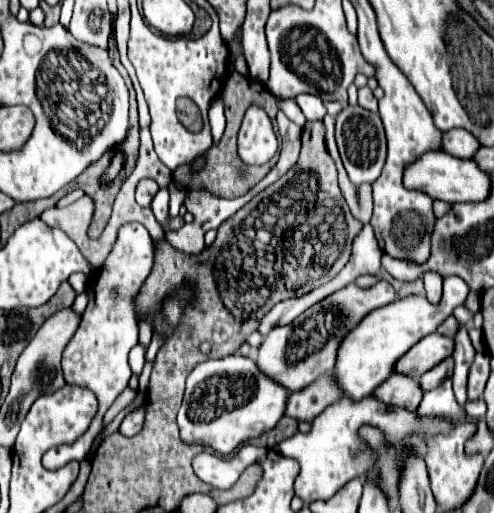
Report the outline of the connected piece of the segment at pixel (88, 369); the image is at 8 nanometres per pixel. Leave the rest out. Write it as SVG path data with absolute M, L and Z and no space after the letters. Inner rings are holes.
M131 222L119 230L115 248L113 248L111 256L107 258L105 266L95 274L95 282L93 282L93 276L89 278L89 284L87 284L89 304L83 312L83 320L81 320L77 332L73 334L73 338L69 340L67 348L63 352L63 372L65 372L65 380L69 384L89 388L97 396L99 412L95 416L95 422L91 422L87 434L83 434L77 442L59 446L55 452L49 450L43 456L43 466L47 470L57 470L57 468L63 468L65 464L69 464L71 460L81 462L83 458L87 458L95 436L103 428L103 414L115 402L115 398L127 388L129 378L131 378L131 366L127 362L127 356L129 356L129 350L139 340L137 310L135 310L137 300L135 298L137 298L143 282L151 274L153 260L155 260L155 244L153 244L147 228L139 222Z

